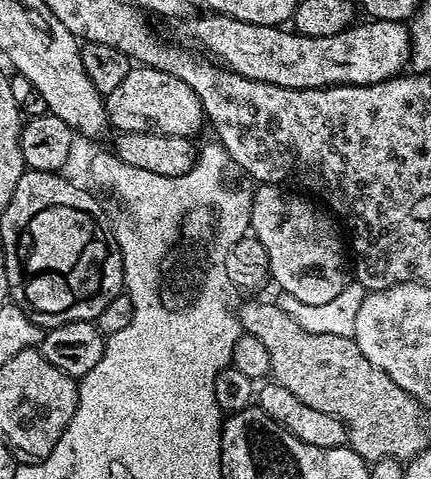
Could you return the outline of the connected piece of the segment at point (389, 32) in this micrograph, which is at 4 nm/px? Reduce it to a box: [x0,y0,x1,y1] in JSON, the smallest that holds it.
[189,16,411,90]

